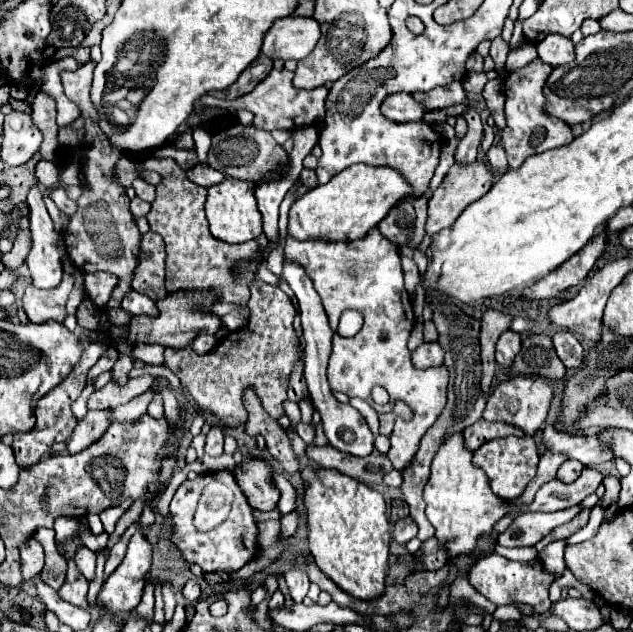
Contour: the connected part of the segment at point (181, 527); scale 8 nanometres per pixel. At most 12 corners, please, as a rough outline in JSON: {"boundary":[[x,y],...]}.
{"boundary":[[230,470],[230,518],[208,532],[194,520],[206,476],[170,502],[170,540],[204,572],[238,572],[258,554],[258,526]]}

